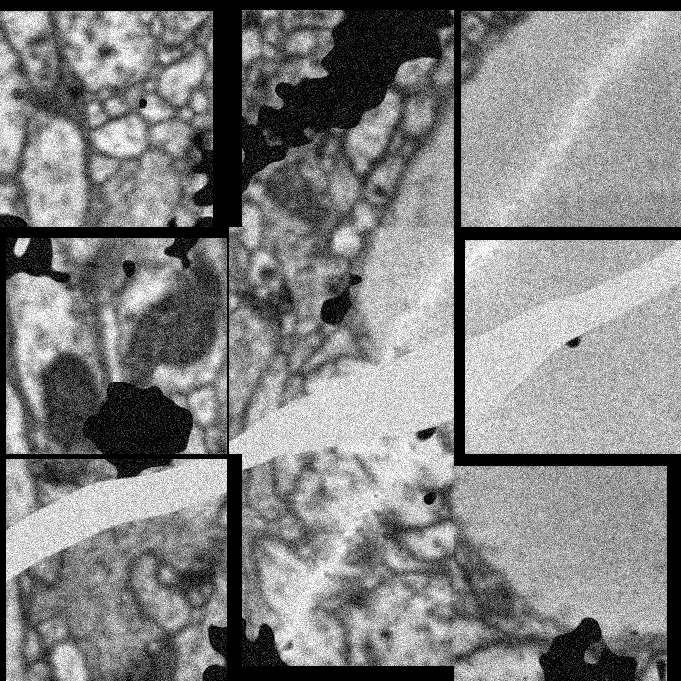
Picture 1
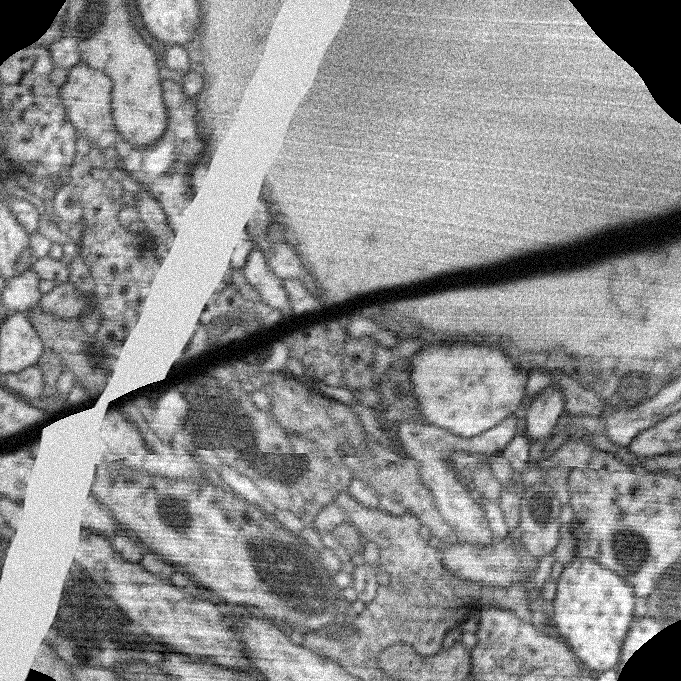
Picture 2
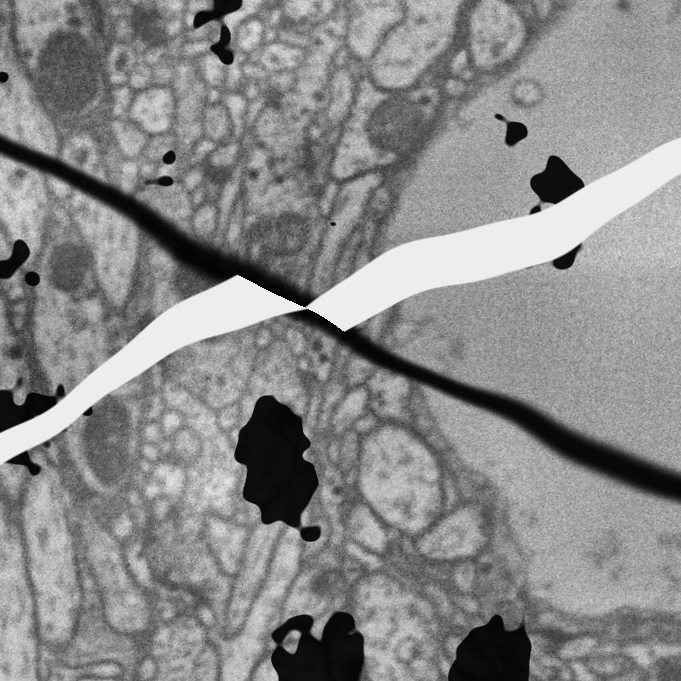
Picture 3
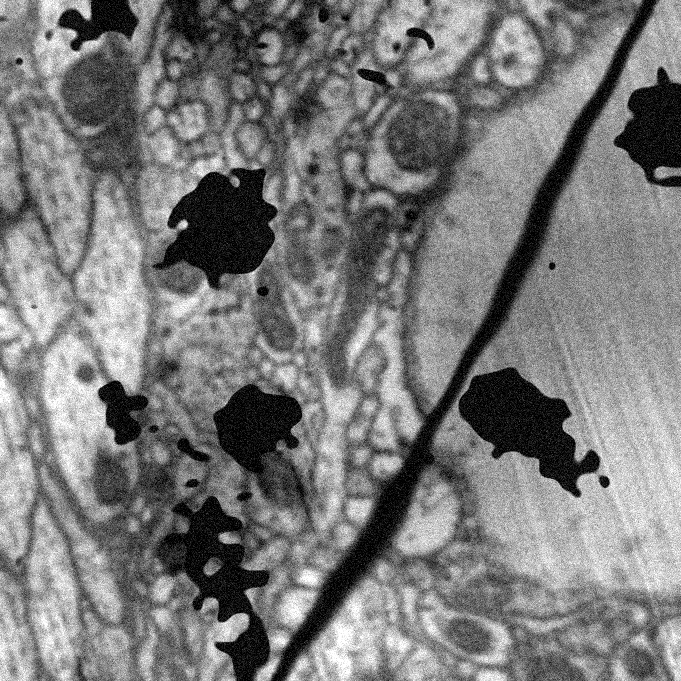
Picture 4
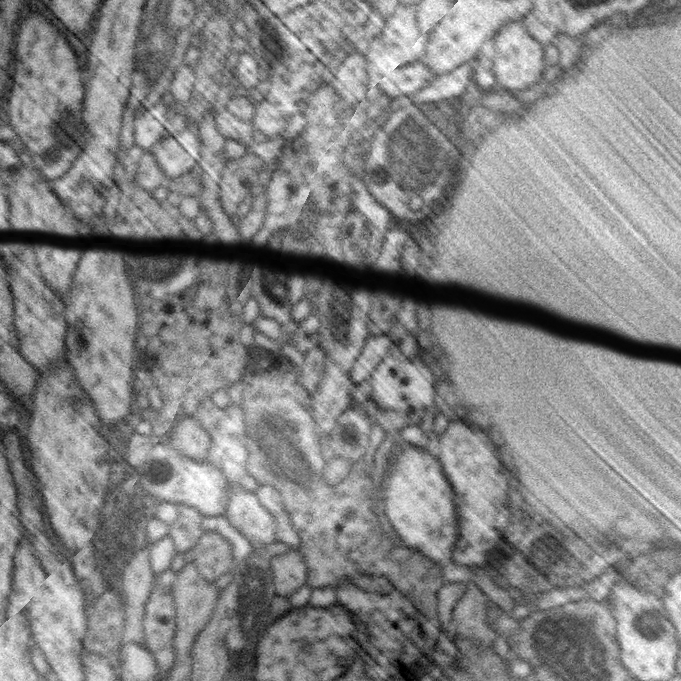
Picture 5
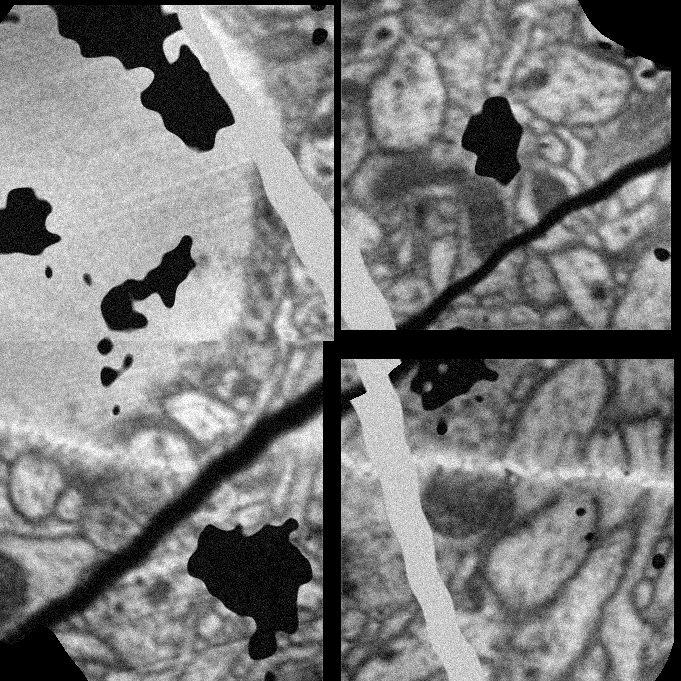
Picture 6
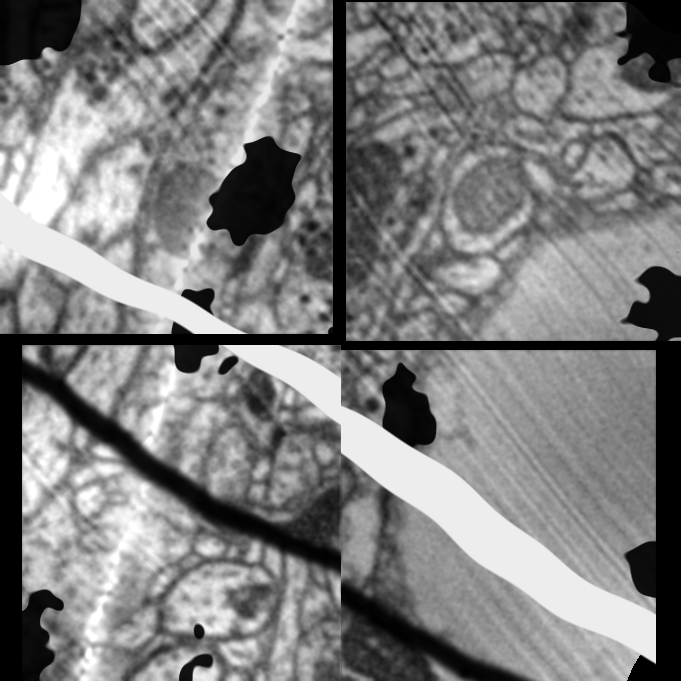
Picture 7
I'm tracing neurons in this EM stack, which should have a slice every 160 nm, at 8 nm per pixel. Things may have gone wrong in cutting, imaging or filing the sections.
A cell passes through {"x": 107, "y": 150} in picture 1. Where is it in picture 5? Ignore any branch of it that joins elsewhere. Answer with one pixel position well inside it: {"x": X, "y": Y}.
{"x": 178, "y": 156}

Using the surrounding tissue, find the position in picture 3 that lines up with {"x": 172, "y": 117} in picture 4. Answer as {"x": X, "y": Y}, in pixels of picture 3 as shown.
{"x": 146, "y": 107}

